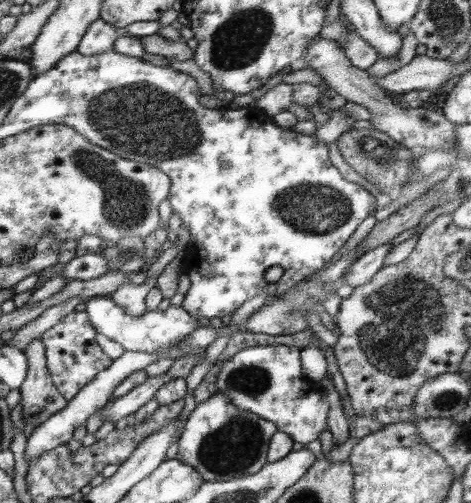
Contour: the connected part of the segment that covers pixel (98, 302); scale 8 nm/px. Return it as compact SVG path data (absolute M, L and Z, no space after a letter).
M109 296L95 297L85 302L85 313L88 315L94 331L106 335L123 346L125 351L157 354L165 348L171 348L190 336L199 327L198 321L181 306L170 305L165 311L146 311L140 316L132 316L120 308Z

